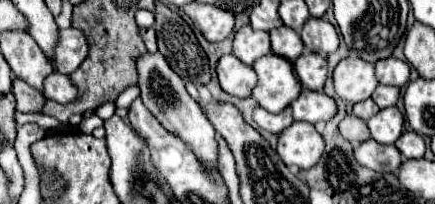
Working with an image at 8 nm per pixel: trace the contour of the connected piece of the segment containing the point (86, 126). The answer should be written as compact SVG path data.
M93 114L90 117L83 116L82 122L78 125L78 129L83 134L90 135L95 128L101 127L103 124L104 121L96 116L96 114Z

